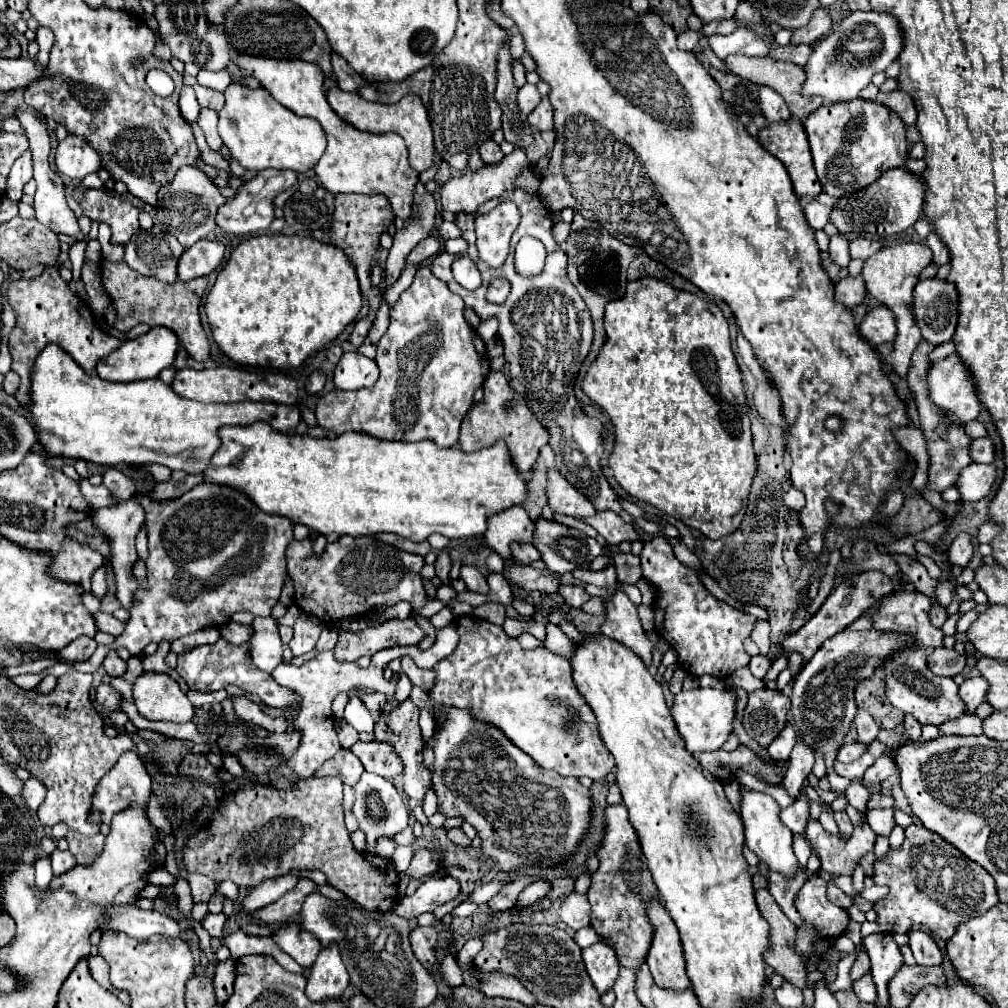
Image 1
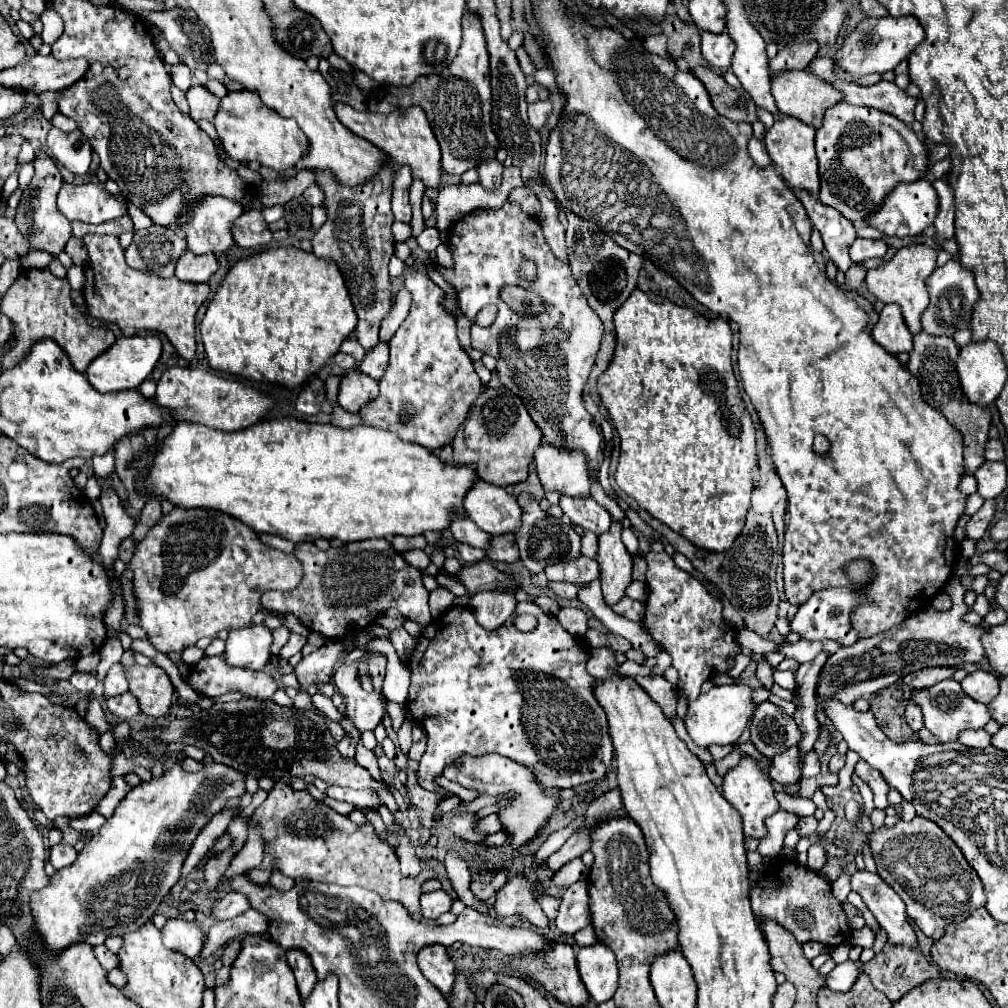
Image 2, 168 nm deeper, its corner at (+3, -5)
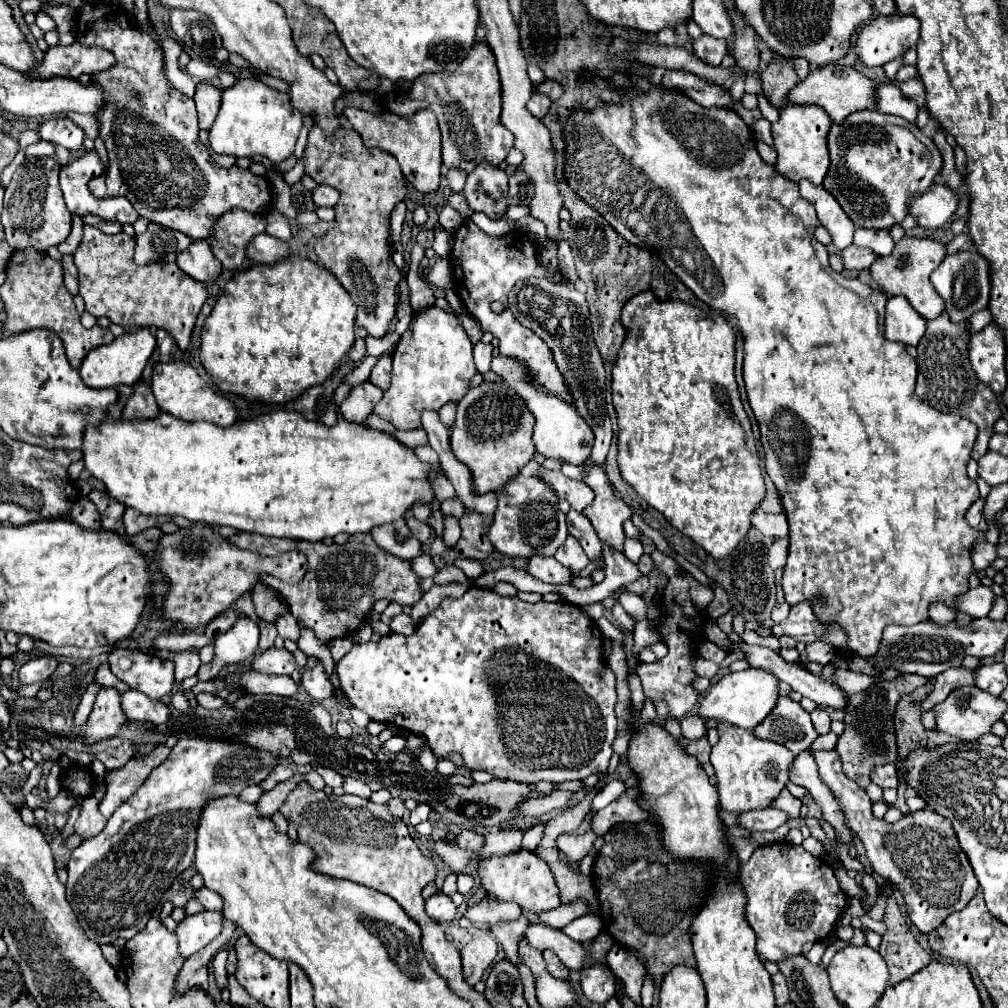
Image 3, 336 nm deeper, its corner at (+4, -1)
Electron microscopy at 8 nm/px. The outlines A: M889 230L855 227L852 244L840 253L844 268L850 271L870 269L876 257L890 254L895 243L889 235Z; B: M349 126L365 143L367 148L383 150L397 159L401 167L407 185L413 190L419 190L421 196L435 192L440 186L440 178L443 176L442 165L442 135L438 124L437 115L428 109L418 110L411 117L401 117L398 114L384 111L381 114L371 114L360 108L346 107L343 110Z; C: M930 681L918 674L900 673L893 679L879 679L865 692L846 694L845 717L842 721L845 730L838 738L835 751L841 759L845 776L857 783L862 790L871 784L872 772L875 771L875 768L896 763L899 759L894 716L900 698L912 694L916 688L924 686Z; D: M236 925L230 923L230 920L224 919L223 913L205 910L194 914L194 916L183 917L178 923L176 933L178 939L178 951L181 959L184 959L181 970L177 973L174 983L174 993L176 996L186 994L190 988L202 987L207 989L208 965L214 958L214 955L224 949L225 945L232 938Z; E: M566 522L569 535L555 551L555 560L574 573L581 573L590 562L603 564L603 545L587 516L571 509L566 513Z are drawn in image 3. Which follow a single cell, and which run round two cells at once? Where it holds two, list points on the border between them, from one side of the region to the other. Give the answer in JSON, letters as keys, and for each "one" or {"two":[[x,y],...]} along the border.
{"A":{"two":[[852,243],[868,247],[876,256]]},"B":"one","C":"one","D":{"two":[[224,919],[220,933],[198,951],[184,959]]},"E":{"two":[[569,535],[576,539],[590,561]]}}

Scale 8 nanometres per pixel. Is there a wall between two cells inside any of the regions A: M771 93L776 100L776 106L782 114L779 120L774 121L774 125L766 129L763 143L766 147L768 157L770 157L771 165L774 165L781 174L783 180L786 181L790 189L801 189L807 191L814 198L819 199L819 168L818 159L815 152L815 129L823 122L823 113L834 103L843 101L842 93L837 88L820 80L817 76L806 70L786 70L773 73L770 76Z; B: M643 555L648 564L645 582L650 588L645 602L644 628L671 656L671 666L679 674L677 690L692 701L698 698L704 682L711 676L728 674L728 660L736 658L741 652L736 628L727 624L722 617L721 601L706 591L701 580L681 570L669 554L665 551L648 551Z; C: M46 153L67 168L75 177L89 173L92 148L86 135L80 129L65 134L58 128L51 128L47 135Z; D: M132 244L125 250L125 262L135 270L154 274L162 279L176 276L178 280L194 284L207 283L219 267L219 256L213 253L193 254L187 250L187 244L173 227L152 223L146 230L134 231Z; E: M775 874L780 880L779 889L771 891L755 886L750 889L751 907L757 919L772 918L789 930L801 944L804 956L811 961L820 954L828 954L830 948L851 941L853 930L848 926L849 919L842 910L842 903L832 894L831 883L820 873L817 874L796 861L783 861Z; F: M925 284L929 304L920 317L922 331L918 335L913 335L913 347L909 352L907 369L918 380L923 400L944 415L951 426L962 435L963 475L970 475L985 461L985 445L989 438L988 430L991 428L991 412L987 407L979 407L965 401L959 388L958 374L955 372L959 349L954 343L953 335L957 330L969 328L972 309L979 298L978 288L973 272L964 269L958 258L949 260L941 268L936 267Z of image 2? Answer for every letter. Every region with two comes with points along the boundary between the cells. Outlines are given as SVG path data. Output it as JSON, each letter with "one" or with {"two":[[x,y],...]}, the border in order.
{"A":{"two":[[782,115],[791,115],[814,129]]},"B":"one","C":"one","D":{"two":[[186,248],[175,262],[175,274]]},"E":{"two":[[801,944],[804,941],[817,940],[830,947]]},"F":{"two":[[922,331],[931,335],[947,335],[952,337]]}}

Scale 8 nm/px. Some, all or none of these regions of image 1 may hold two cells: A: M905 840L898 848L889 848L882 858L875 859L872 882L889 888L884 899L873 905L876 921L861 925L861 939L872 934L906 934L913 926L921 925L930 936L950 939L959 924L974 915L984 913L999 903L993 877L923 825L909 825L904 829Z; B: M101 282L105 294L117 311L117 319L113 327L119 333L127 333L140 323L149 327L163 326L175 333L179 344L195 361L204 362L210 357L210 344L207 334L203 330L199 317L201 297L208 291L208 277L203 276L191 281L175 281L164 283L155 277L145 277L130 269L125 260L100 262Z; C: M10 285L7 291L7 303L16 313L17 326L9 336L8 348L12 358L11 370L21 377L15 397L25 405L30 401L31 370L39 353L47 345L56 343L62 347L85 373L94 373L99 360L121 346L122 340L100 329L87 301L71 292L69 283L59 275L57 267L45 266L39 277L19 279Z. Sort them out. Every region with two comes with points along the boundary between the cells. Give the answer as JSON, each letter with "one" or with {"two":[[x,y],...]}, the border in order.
{"A":"one","B":"one","C":"one"}

